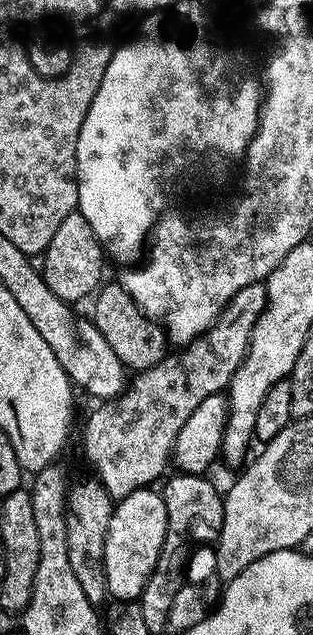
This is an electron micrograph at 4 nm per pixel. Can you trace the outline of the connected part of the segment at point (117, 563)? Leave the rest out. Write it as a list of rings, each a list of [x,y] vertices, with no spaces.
[[[153,488],[133,490],[114,505],[105,541],[105,575],[108,597],[118,602],[140,599],[165,543],[167,508],[164,497],[155,491]]]

